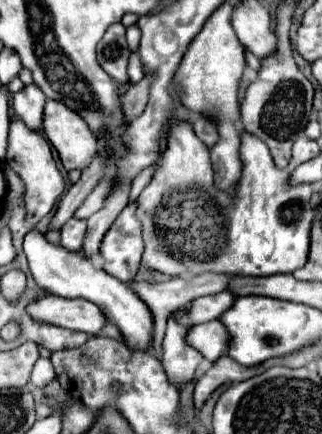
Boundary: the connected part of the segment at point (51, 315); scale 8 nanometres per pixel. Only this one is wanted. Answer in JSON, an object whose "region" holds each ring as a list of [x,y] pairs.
{"region":[[[51,294],[31,302],[27,310],[35,320],[85,332],[89,336],[95,336],[107,326],[107,320],[105,316],[101,316],[101,310],[89,300],[79,300],[79,298],[69,300]]]}

